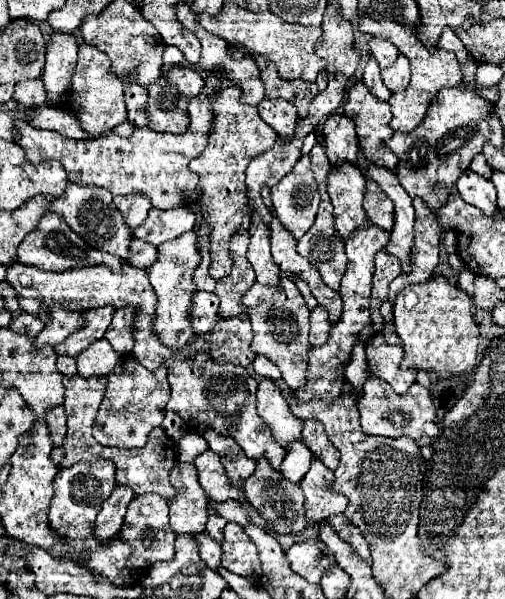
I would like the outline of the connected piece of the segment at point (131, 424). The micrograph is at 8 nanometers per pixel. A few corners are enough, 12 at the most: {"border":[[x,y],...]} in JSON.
{"border":[[122,356],[94,421],[94,439],[144,447],[164,421],[166,367]]}

